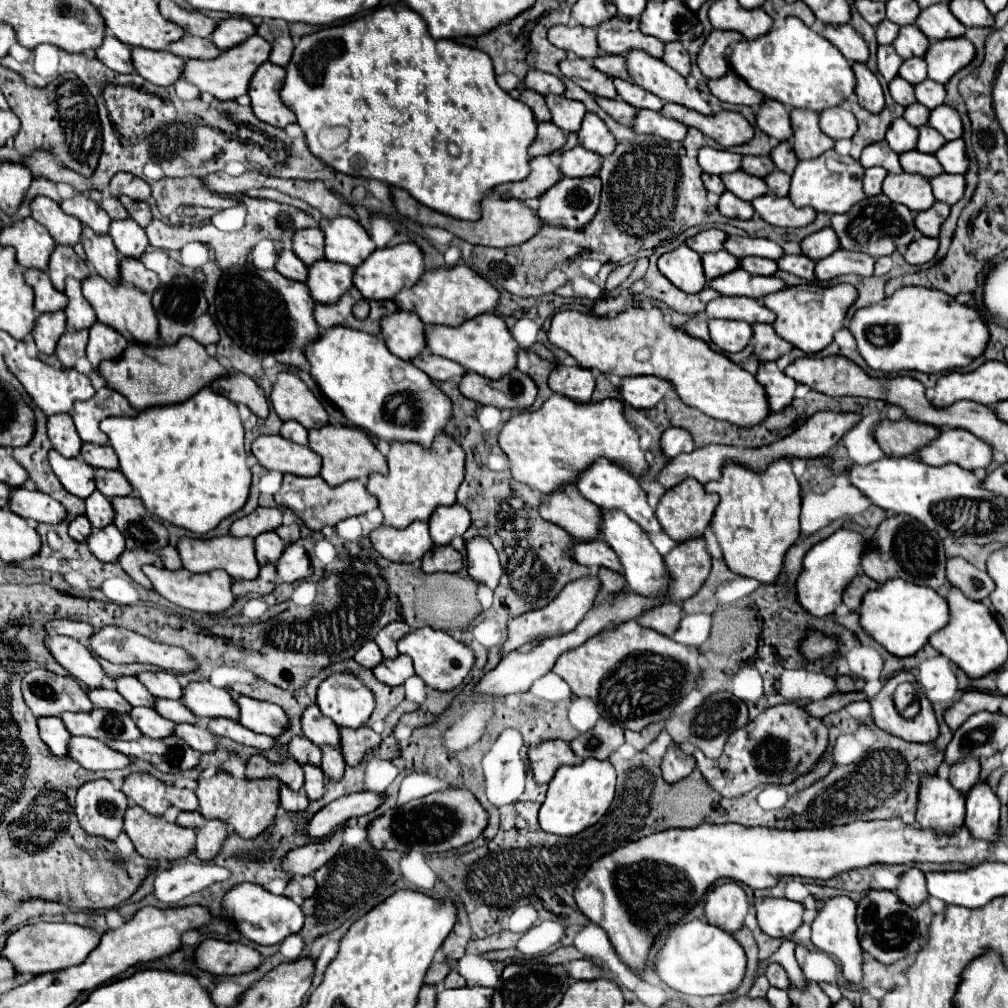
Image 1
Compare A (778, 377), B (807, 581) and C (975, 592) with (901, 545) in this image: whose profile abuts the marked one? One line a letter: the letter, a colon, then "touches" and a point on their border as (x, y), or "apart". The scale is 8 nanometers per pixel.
A: apart
B: touches (863, 554)
C: touches (945, 573)

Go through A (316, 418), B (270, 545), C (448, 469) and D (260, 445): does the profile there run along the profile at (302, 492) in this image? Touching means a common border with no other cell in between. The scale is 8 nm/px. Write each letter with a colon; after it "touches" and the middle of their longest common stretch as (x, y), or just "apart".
A: apart
B: apart
C: touches (371, 494)
D: touches (301, 476)

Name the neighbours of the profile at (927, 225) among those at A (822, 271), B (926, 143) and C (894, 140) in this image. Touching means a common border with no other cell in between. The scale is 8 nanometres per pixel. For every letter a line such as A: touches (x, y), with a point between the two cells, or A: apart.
A: apart
B: apart
C: apart

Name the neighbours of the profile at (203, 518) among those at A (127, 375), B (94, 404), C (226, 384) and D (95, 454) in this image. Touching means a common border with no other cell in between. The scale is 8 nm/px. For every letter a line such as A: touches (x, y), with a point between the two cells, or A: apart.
A: touches (174, 404)
B: touches (113, 416)
C: touches (222, 395)
D: touches (115, 454)

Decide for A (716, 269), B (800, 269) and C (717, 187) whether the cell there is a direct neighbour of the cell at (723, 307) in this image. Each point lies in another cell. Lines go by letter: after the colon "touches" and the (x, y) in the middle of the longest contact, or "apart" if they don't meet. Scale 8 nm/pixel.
A: apart
B: apart
C: apart

